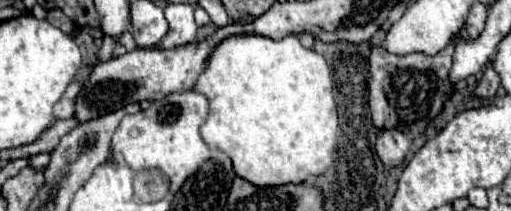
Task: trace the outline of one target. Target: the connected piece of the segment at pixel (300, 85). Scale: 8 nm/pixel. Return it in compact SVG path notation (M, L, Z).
M234 34L224 38L210 52L194 90L210 102L210 116L200 128L204 142L228 154L240 178L260 186L298 184L332 164L338 112L330 68L322 54L304 48L298 36L272 40L258 34Z

